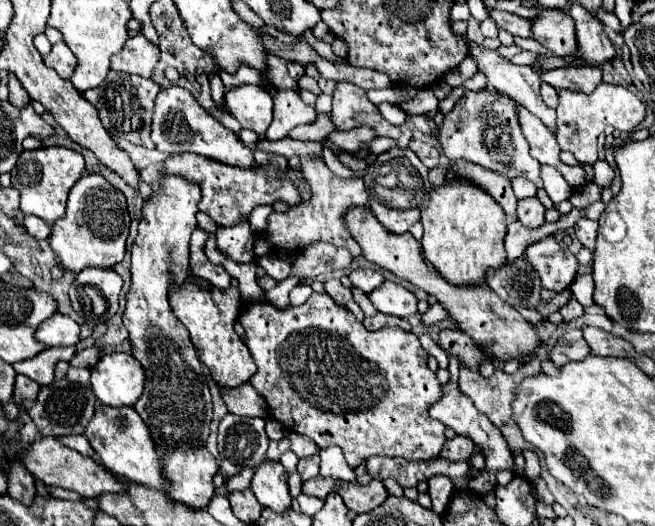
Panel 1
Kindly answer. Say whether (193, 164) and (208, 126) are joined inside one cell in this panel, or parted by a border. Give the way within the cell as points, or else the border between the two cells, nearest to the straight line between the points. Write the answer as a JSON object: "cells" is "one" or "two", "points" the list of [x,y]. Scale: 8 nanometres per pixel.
{"cells":"two","points":[[169,155],[194,153],[233,167],[255,169],[257,168],[255,150]]}

